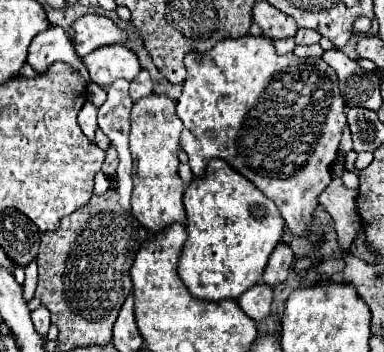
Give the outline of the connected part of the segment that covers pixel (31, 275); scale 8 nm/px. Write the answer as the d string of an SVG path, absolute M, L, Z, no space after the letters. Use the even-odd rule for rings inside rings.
M31 262L29 268L25 270L25 284L23 284L25 302L29 302L35 296L35 286L37 286L37 262Z

